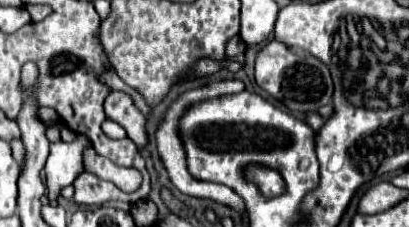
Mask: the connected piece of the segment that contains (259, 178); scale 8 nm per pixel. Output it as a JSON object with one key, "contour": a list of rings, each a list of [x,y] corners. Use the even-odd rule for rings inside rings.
{"contour":[[[251,165],[251,167],[247,167],[245,175],[247,175],[247,179],[251,179],[253,183],[259,185],[259,189],[263,191],[265,197],[275,197],[285,191],[285,183],[283,183],[281,175],[273,169]]]}

